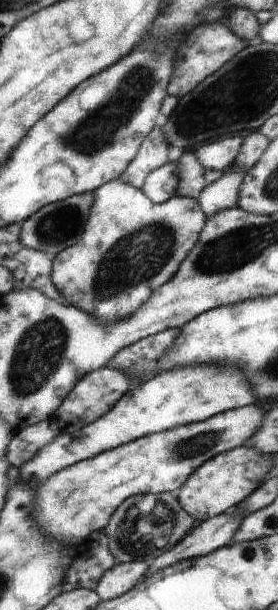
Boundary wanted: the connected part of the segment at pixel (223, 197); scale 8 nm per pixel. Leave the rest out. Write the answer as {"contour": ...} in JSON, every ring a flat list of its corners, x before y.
{"contour":[[228,169,218,180,200,192,197,200,208,218,239,205,239,191,243,185,244,175,242,171]]}

